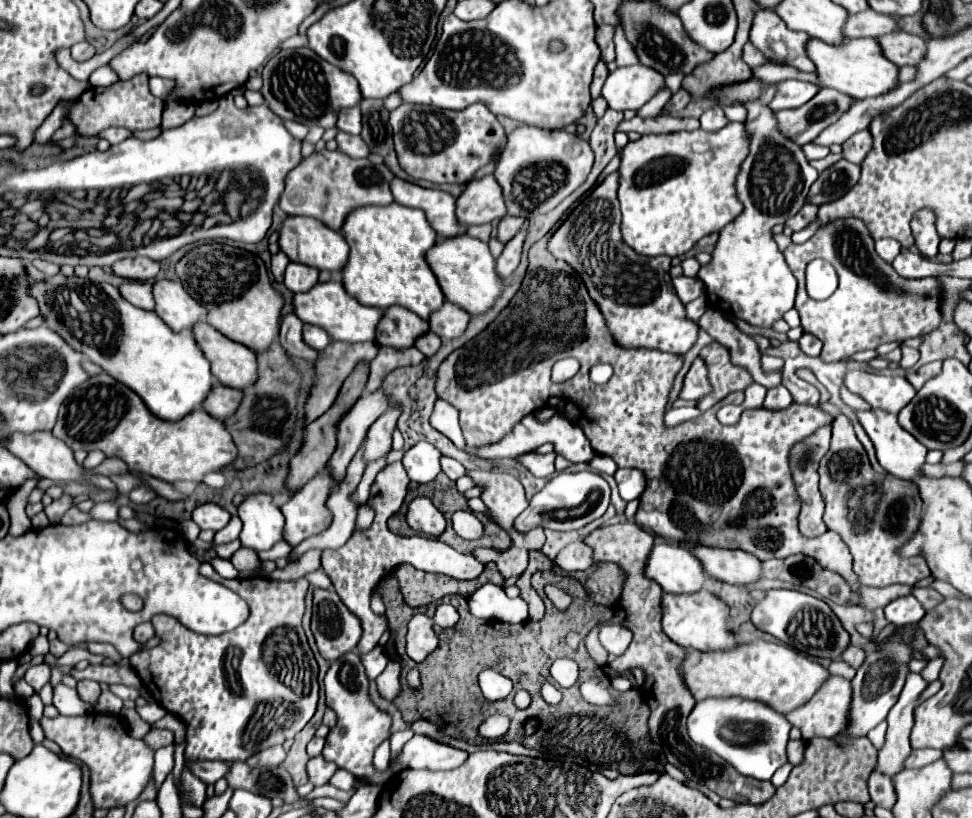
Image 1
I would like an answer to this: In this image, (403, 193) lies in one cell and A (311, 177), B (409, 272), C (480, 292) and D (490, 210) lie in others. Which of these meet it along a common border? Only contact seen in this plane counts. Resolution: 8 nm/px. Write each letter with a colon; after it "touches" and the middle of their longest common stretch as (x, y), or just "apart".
A: touches (390, 188)
B: touches (424, 215)
C: touches (451, 237)
D: touches (456, 216)

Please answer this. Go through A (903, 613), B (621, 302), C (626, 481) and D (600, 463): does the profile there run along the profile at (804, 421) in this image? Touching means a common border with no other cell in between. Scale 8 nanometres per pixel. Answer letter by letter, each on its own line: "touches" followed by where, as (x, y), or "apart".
A: touches (895, 599)
B: touches (593, 299)
C: touches (644, 475)
D: touches (610, 457)

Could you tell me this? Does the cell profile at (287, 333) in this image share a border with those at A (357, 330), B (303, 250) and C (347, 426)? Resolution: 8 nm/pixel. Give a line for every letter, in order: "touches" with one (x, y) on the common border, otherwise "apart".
A: touches (298, 317)
B: apart
C: apart

